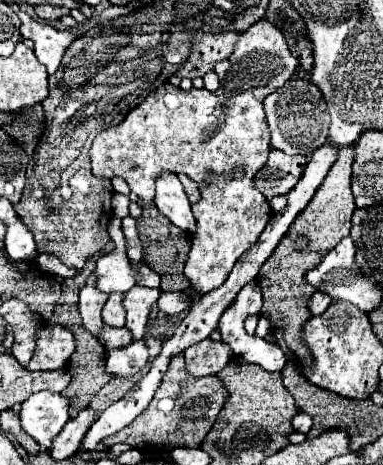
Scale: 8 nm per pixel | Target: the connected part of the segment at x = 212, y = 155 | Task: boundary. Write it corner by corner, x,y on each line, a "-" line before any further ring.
261,19
247,33
241,33
235,51
227,59
217,63
217,75
221,85
215,93
209,93
207,89
183,91
173,83
165,83
157,91
153,91
139,107
129,111
119,125
101,131
93,141
93,175
107,179
115,175
123,177
129,183
131,193
135,193
143,201
153,199
157,173
161,171
185,173
199,185
201,199
193,205
197,229
193,233
193,245
189,251
189,259
185,263
185,277
191,281
191,289
197,297
225,283
237,259
245,251
249,251
249,247
259,239
267,221
273,215
267,199
253,185
255,173
265,165
267,155
271,151
271,133
265,121
263,99
275,89
283,87
293,77
297,67
299,61
291,55
281,31
275,29
269,21

